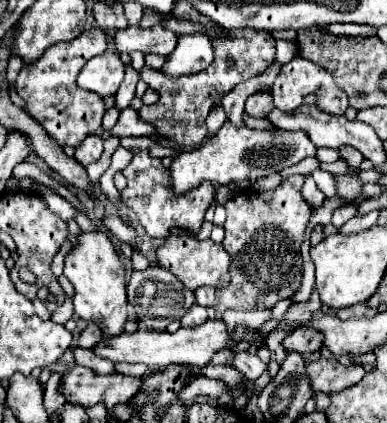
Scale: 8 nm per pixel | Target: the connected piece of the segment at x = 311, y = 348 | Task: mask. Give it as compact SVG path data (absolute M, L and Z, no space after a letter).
M294 329L294 331L282 341L282 347L284 347L286 351L294 351L294 353L300 353L300 355L314 353L314 351L320 351L320 347L322 347L322 337L320 337L320 333L316 333L314 329Z

